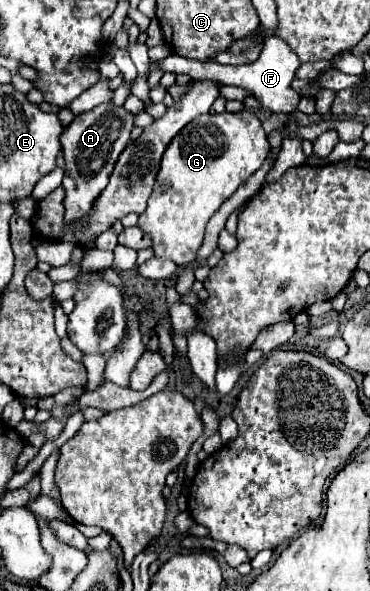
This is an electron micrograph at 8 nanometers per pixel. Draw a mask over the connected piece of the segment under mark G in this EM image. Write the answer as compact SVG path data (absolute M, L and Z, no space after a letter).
M249 109L219 115L207 113L187 123L163 153L147 211L139 215L139 229L151 235L155 255L167 257L179 267L195 261L207 221L263 165L267 153L267 135L257 115Z

